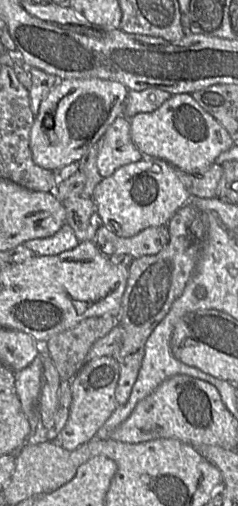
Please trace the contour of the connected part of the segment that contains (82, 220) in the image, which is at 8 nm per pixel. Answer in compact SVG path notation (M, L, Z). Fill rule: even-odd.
M76 196L62 200L62 205L66 213L66 224L73 229L79 242L94 241L100 222L92 198Z

